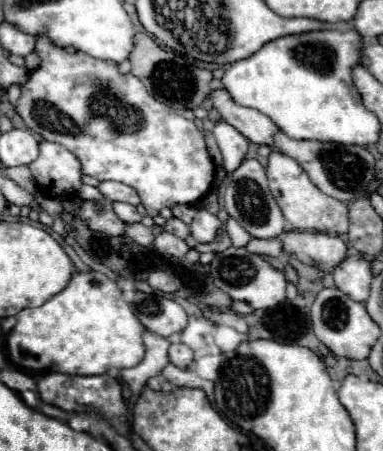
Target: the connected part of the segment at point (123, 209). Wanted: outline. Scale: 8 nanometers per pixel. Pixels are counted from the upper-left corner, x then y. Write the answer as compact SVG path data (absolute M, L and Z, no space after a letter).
M113 203L113 207L115 207L115 213L119 215L119 219L121 221L125 221L125 223L141 223L141 215L139 215L139 211L137 211L137 207L133 207L133 205L127 205L127 203Z

